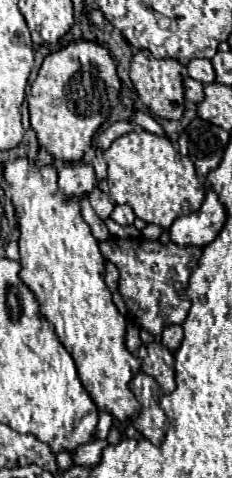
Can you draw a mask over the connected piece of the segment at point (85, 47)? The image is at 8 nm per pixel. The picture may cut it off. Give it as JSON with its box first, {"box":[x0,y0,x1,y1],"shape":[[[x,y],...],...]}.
{"box":[30,41,120,163],"shape":[[[76,41],[44,59],[30,93],[30,125],[40,147],[54,159],[76,163],[90,149],[98,127],[108,119],[114,105],[118,105],[120,79],[108,49],[90,41]]]}

